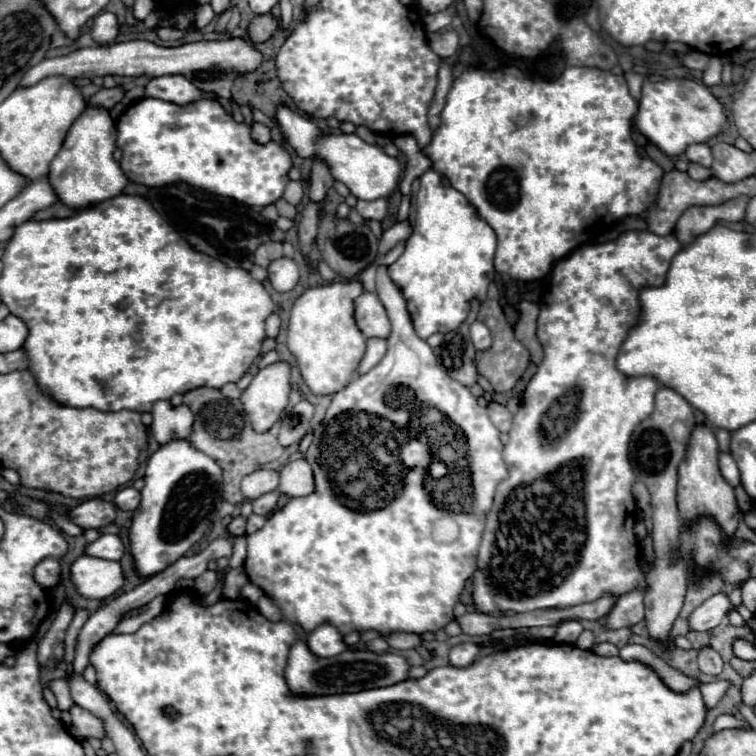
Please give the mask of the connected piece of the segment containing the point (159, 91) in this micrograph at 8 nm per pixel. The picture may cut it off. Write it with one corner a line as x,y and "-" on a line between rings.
164,75
164,77
150,79
146,85
146,97
154,97
154,99
162,99
162,101
178,103
178,105
192,103
194,99
200,99
200,97
216,99
216,95
206,95
206,93
198,91
182,75

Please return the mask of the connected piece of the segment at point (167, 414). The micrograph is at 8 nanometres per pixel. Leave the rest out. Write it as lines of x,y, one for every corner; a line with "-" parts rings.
158,401
152,409
152,437
164,445
176,439
188,439
190,427
194,423
194,415
190,415
190,409
186,405
172,407
170,401

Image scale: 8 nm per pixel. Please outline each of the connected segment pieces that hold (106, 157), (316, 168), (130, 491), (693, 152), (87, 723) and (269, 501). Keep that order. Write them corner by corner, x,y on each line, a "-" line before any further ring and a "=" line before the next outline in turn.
88,107
70,127
60,153
54,157
46,179
50,181
56,197
70,209
86,209
114,195
120,195
128,185
126,175
114,161
116,127
108,111
102,107
=
314,159
312,161
312,173
310,173
310,199
312,201
322,201
326,191
334,185
334,177
330,175
330,169
326,161
=
122,487
116,495
114,495
114,503
116,503
116,507
118,509
134,509
134,507
138,507
138,503
140,503
140,493
134,489
134,487
=
696,143
696,145
690,145
686,149
686,159
692,161
692,163
710,167
712,165
712,151
710,151
710,147
706,143
=
72,705
70,707
70,715
72,715
72,727
70,727
70,733
76,737
76,739
88,739
88,737
96,737
96,739
102,739
106,735
104,727
102,727
102,721
94,715
90,715
86,709
78,707
78,705
=
270,491
270,493
264,493
260,495
258,499
252,501
252,509
256,515
268,515
274,507
276,507
276,501
278,501
280,493
278,491

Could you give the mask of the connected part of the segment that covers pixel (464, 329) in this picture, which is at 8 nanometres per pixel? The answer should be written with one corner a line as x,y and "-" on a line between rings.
470,319
464,321
456,331
446,333
444,343
438,349
438,357
452,379
460,381
466,387
472,387
476,383
478,371
474,365
476,349
470,341
468,327
470,327

